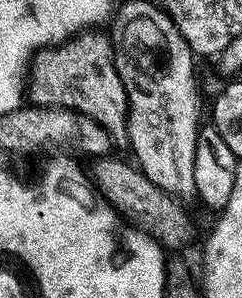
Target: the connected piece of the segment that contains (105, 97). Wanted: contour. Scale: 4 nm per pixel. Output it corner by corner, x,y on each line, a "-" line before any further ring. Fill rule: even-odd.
81,31
74,37
39,50
30,62
26,97
46,109
71,109
96,121
113,139
123,138
128,124
128,93
114,67
112,43
107,32

